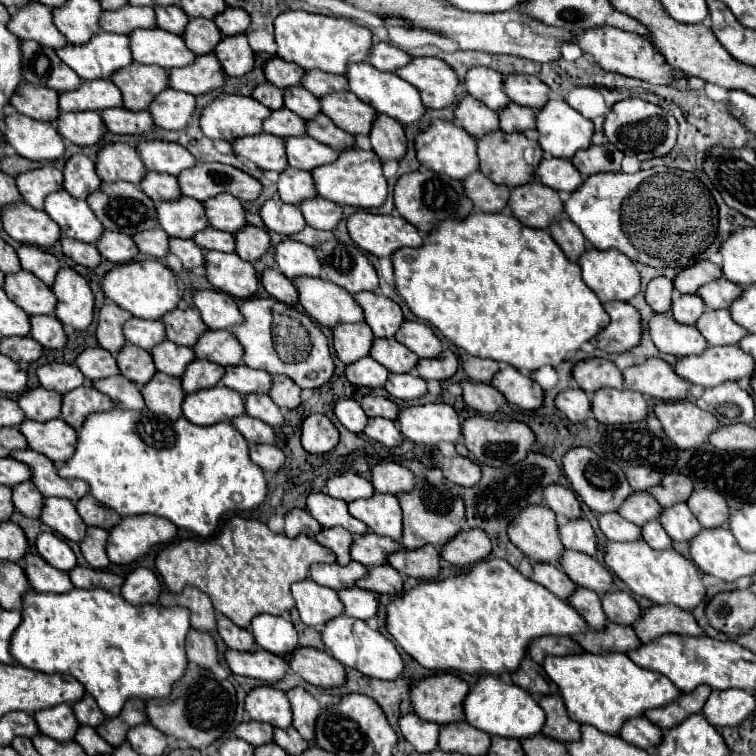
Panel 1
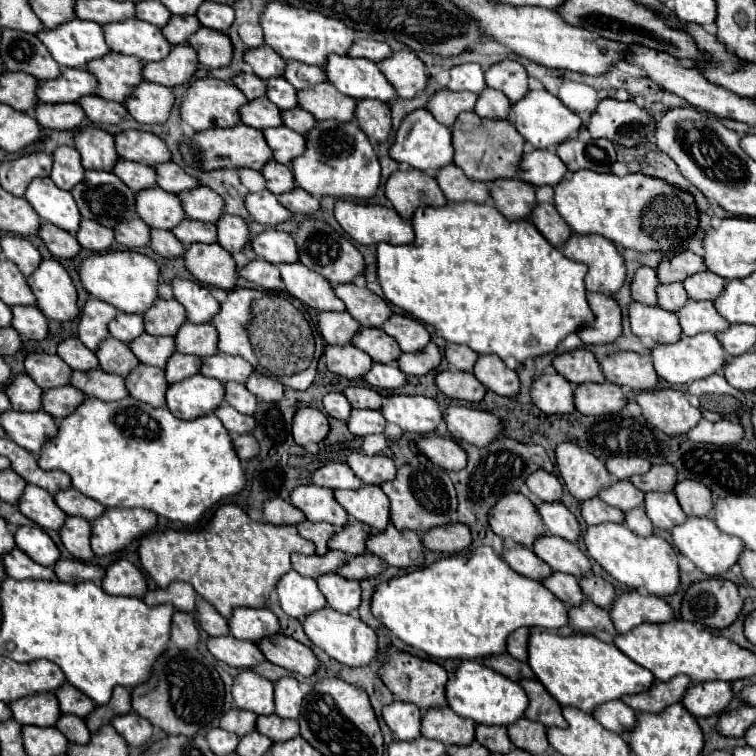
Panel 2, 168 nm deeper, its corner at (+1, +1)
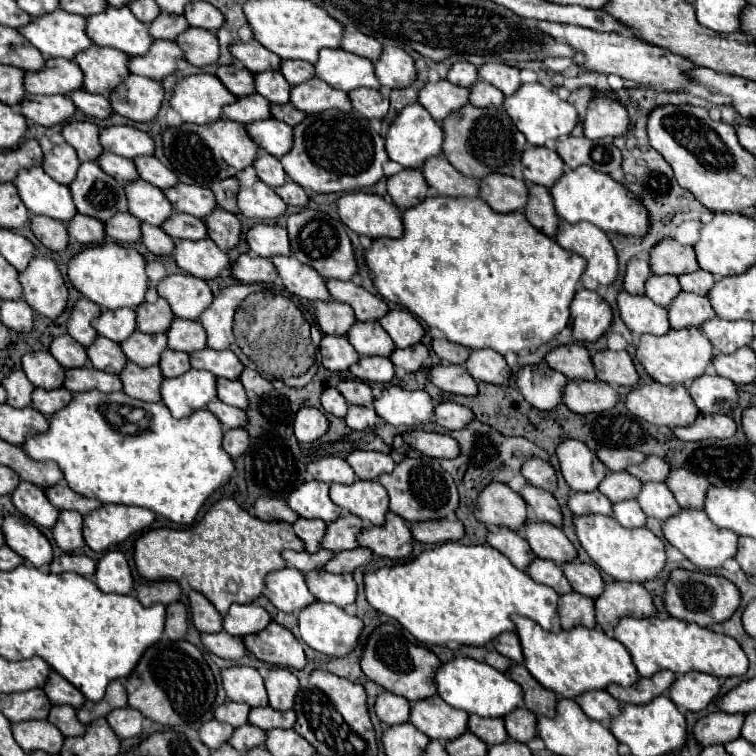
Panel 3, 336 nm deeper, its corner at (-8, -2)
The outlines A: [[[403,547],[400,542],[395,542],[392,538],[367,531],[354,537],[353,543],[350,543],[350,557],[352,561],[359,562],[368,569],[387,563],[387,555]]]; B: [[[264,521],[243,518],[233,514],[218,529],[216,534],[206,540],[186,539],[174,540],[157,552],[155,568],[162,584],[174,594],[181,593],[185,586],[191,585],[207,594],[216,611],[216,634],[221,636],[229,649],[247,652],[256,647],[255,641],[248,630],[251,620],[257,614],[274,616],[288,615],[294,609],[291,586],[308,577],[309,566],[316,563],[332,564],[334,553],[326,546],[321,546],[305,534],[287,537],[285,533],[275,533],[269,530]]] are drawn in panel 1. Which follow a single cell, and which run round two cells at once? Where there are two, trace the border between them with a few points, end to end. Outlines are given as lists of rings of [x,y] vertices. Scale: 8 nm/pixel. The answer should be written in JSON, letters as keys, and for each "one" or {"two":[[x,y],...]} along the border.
{"A":"one","B":{"two":[[216,612],[219,611],[240,627],[247,629]]}}

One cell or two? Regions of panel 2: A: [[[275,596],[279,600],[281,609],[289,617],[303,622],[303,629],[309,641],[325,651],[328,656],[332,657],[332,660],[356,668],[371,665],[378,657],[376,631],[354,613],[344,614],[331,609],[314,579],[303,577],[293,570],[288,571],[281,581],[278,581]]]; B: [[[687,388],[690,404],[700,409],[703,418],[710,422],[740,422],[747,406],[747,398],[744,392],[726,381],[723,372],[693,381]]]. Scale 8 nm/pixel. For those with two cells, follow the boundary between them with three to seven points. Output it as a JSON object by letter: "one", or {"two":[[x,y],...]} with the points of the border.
{"A":{"two":[[329,606],[311,612],[303,621]]},"B":"one"}

